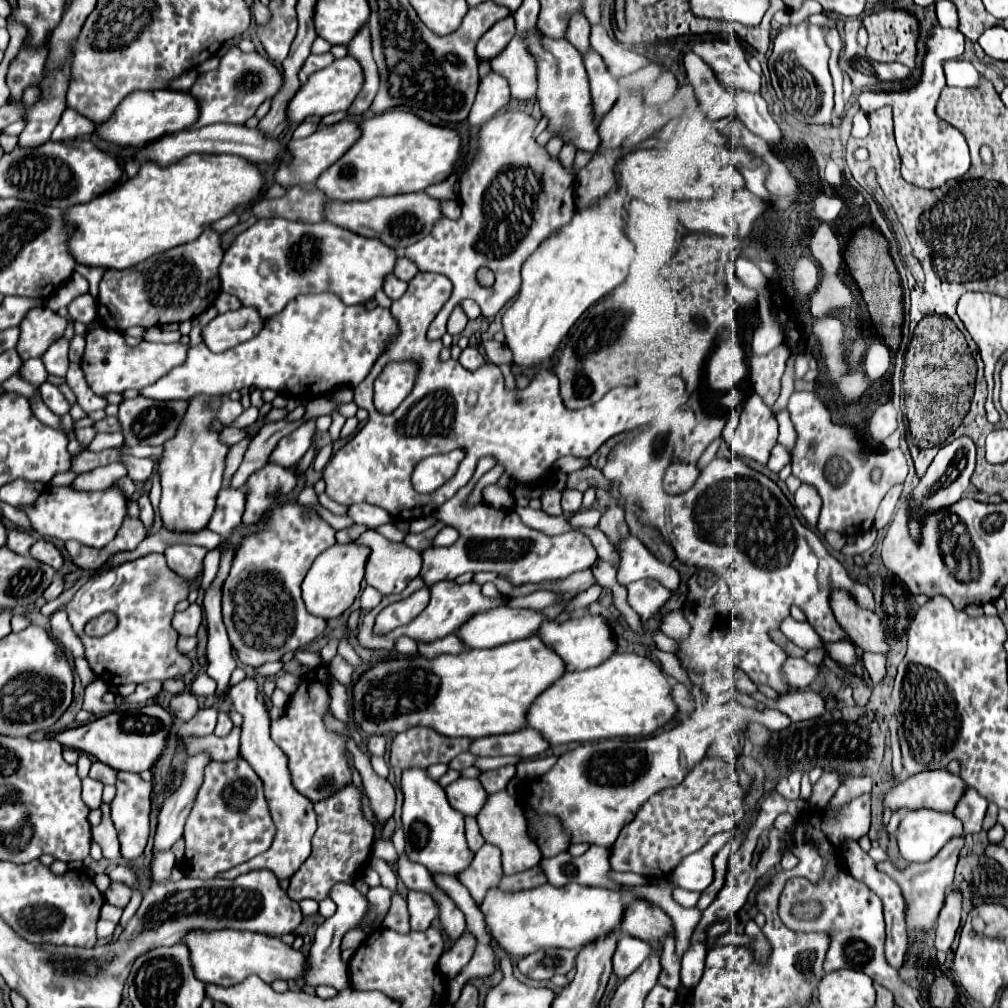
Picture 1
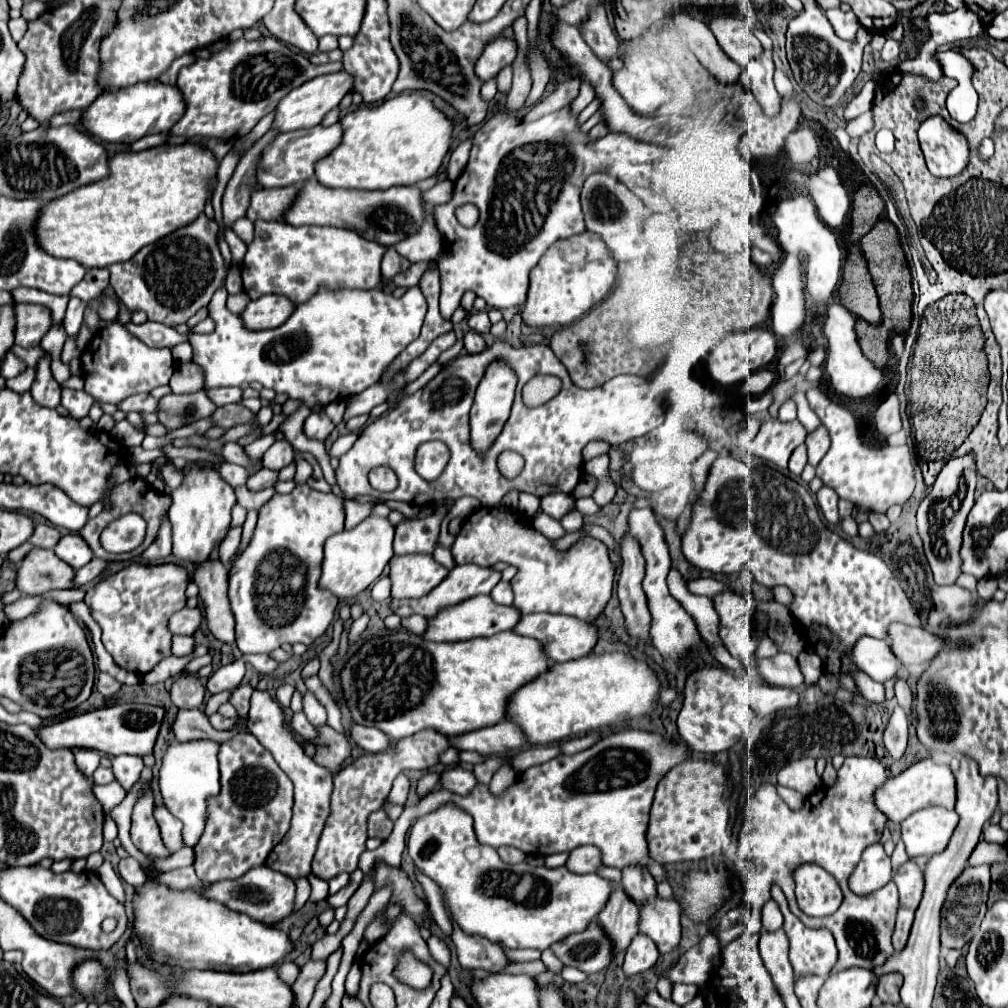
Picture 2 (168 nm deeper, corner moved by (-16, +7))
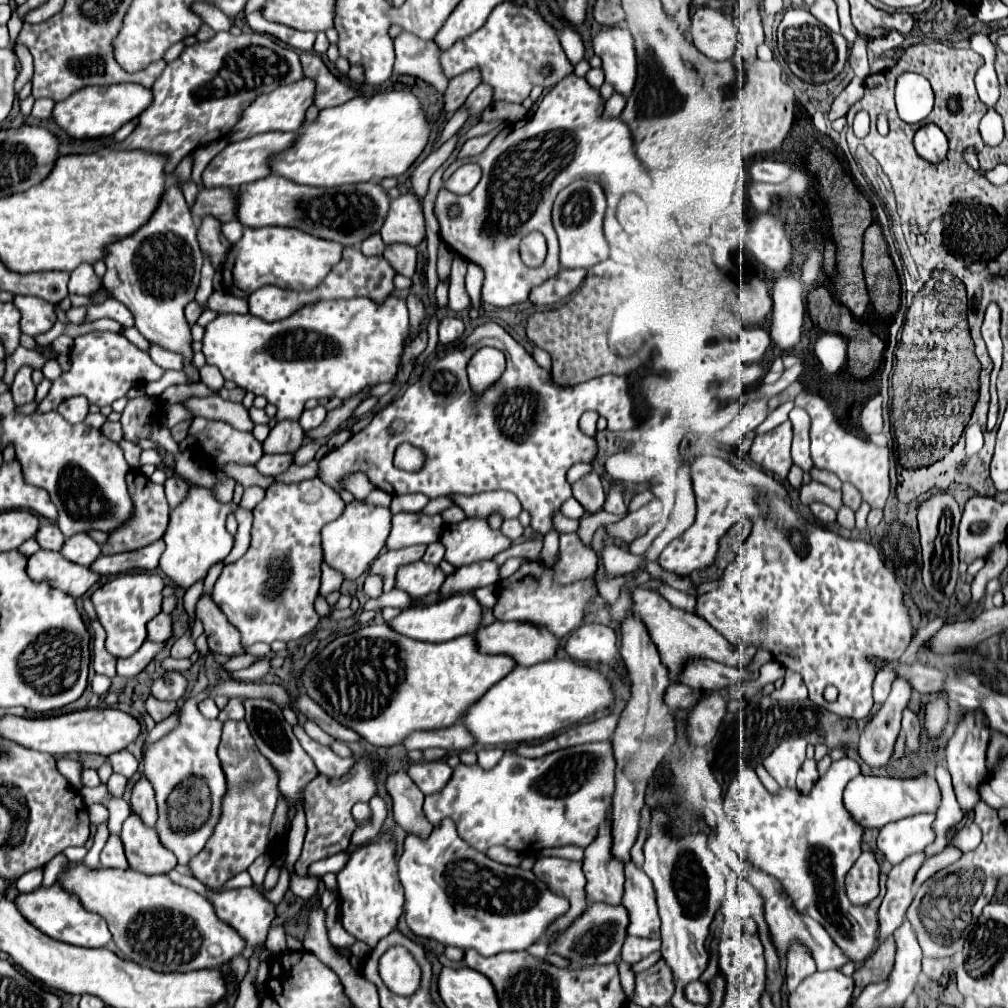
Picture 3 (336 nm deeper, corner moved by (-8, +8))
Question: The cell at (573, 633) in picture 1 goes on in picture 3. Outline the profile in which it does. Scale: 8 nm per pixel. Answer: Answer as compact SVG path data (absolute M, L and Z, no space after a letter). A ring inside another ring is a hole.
M496 620L490 626L482 626L476 632L476 640L480 646L480 652L484 654L508 654L516 660L520 666L534 666L546 660L552 660L558 650L558 638L550 634L544 626L530 624L530 622L500 622Z

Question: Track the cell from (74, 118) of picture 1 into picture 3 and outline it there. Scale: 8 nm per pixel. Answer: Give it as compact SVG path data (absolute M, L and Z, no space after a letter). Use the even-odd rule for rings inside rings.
M40 98L40 100L36 100L36 104L32 108L32 118L48 120L48 118L52 118L52 110L54 110L54 100Z

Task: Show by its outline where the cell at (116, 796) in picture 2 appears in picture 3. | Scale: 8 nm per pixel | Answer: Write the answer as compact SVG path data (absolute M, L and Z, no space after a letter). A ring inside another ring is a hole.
M112 774L106 782L106 788L108 788L108 794L112 798L122 798L124 796L124 788L126 788L126 778L120 776L120 774Z

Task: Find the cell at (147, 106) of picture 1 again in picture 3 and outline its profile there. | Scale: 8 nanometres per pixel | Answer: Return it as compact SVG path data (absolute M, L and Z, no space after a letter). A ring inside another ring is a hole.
M122 82L112 86L90 86L78 90L68 100L56 104L54 120L60 128L64 128L72 138L100 138L100 136L114 136L126 122L138 118L148 106L152 104L152 90L140 84Z

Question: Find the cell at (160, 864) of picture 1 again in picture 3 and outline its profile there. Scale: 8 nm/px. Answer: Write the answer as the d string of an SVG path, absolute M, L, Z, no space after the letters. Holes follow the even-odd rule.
M142 778L134 784L132 788L132 810L142 818L142 822L150 828L156 826L158 820L158 808L156 808L156 800L154 800L154 790L152 784Z

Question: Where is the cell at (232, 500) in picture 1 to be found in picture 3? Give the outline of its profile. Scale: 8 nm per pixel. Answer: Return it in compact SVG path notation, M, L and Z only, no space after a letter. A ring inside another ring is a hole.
M264 454L254 466L262 476L272 476L276 478L278 474L282 474L288 466L292 464L292 456L290 454Z

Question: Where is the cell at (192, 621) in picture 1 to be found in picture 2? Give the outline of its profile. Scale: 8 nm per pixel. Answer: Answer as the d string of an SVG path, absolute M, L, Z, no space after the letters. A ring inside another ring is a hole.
M180 609L176 611L170 621L168 621L168 631L172 631L172 635L194 635L202 623L204 615L202 609Z

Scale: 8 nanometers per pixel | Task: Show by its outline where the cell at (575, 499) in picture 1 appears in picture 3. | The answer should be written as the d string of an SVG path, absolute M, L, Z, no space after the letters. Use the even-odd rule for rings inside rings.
M570 498L570 500L566 500L564 502L564 506L560 508L562 510L562 514L564 516L568 516L568 518L582 518L584 516L584 506L576 500L576 498Z

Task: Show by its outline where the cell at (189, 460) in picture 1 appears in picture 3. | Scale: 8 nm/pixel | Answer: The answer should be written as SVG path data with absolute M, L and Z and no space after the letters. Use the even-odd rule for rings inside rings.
M190 486L186 498L170 510L170 522L164 534L166 550L160 558L162 572L180 588L190 588L196 580L204 578L208 568L226 558L232 550L234 538L226 532L226 516L234 510L234 502L220 502L216 494L202 486Z

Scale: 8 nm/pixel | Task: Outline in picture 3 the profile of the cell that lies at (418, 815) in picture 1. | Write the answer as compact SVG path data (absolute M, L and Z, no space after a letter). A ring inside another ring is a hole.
M444 818L440 826L434 826L428 838L408 834L404 840L404 852L400 856L398 866L398 876L406 892L404 910L408 928L418 938L432 938L444 946L450 944L462 950L474 948L482 956L494 956L506 950L528 950L570 908L568 898L556 894L532 870L494 862L484 852L468 846L458 836L456 824L450 818Z

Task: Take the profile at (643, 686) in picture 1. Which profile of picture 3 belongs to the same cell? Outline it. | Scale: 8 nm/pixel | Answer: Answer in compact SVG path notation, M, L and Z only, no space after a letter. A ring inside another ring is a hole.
M546 660L536 666L516 666L506 678L496 682L484 698L470 706L464 726L482 746L508 746L534 742L582 722L598 712L608 712L616 704L616 694L606 674L596 666L574 660Z

